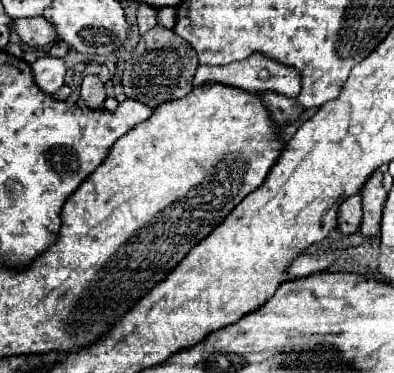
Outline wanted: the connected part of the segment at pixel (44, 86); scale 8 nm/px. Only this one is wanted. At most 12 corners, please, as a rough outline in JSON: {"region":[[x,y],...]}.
{"region":[[41,57],[31,65],[47,95],[63,85],[65,61]]}

